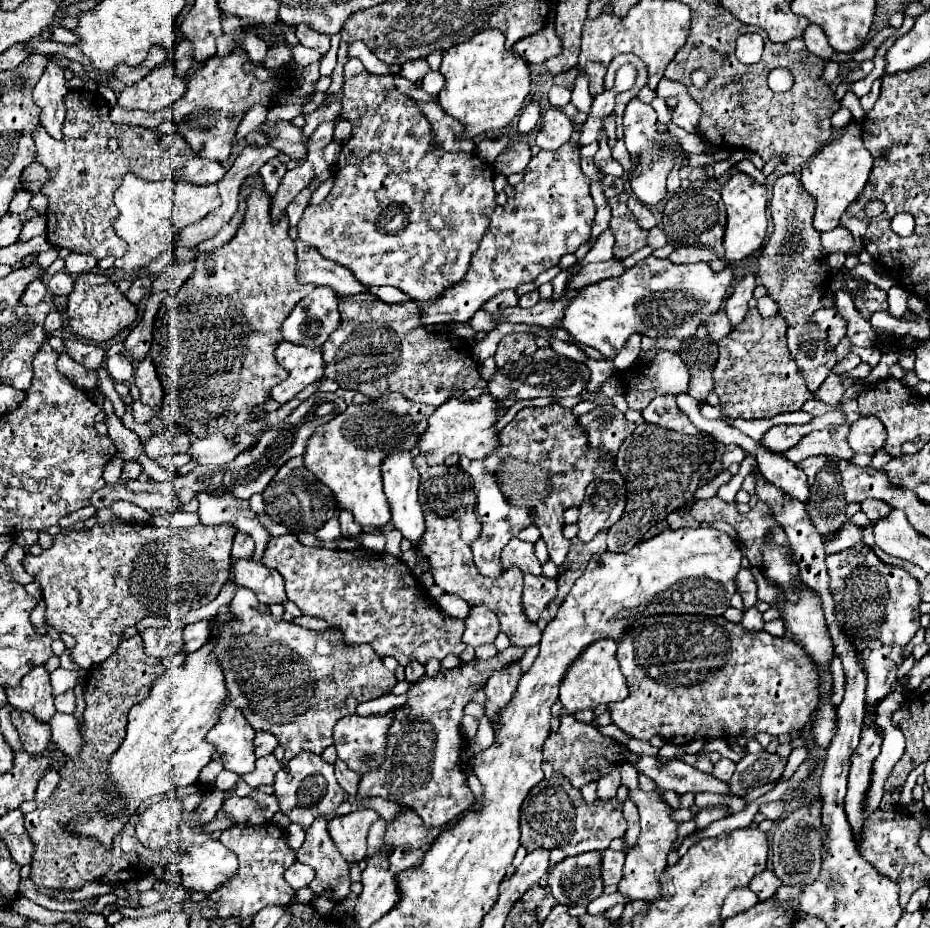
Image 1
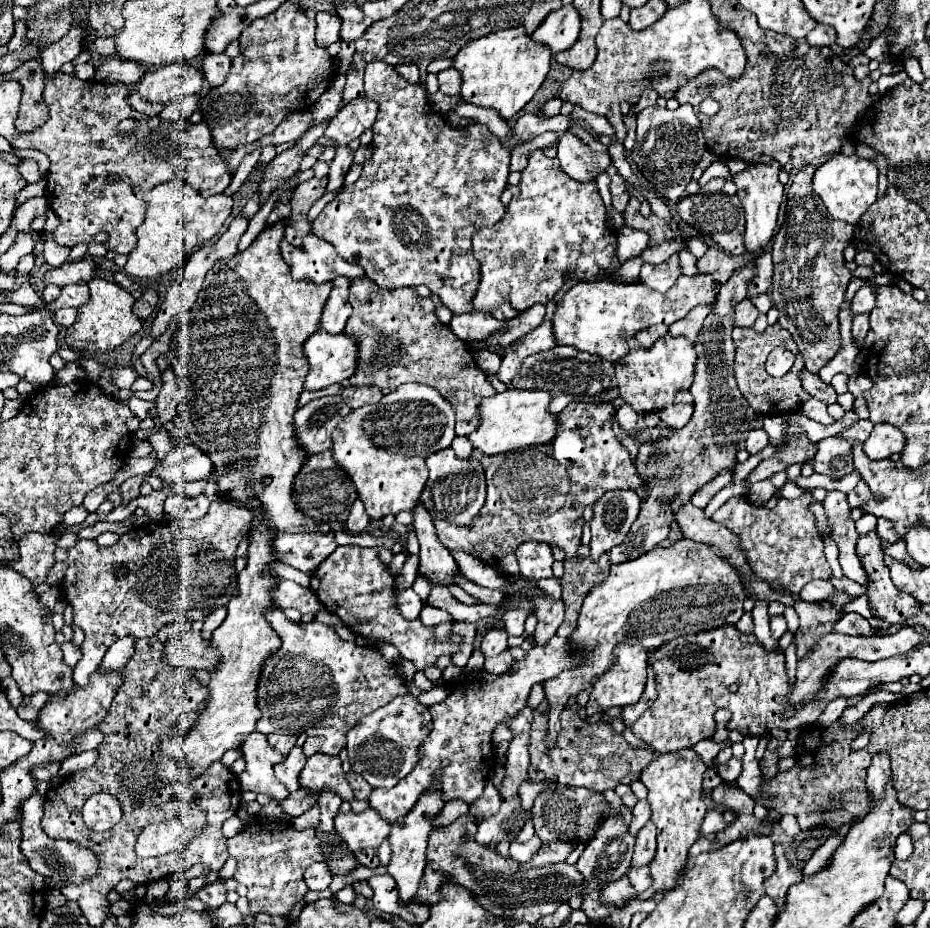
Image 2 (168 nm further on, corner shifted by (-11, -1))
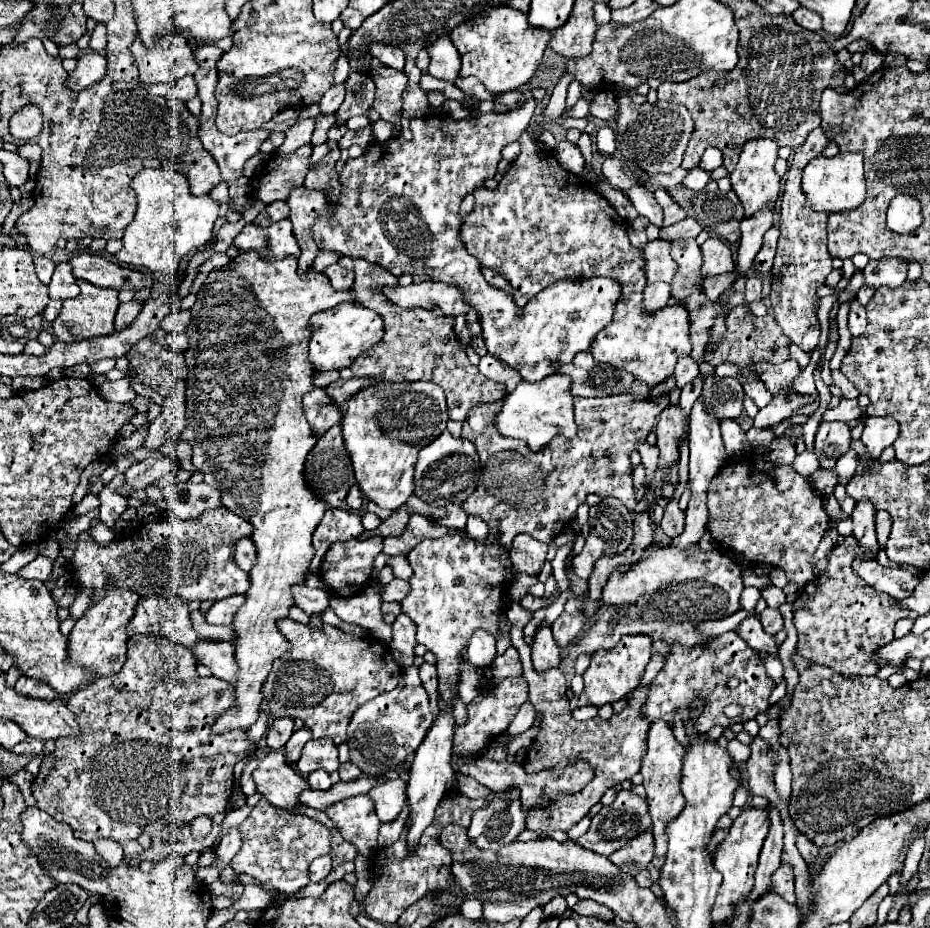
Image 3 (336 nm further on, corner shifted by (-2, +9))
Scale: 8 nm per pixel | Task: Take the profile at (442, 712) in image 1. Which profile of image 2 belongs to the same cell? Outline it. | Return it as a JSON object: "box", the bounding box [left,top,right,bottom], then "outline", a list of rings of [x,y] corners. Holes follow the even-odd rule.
{"box":[369,637,583,823],"outline":[[[555,637],[545,647],[535,645],[527,653],[527,659],[513,663],[509,673],[493,675],[493,679],[485,679],[485,681],[477,679],[471,683],[455,685],[451,695],[443,703],[429,707],[433,715],[433,731],[427,737],[427,743],[423,745],[421,759],[415,765],[415,771],[407,775],[407,779],[401,779],[393,789],[373,789],[369,797],[369,805],[381,815],[383,821],[395,823],[399,817],[411,811],[419,795],[431,785],[433,773],[443,759],[449,761],[449,765],[441,775],[445,801],[463,799],[471,805],[483,793],[487,773],[493,765],[493,761],[487,761],[487,759],[491,759],[493,755],[491,737],[495,727],[499,723],[511,721],[527,705],[531,687],[535,683],[543,683],[545,679],[551,679],[565,669],[579,667],[579,663],[583,663],[583,655],[571,645],[571,639]]]}

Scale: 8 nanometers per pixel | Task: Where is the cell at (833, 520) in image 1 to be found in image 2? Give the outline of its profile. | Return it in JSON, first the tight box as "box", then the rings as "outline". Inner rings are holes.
{"box":[813,437,853,471],"outline":[[[827,437],[817,443],[817,455],[813,459],[813,469],[825,471],[853,471],[851,445],[839,437]]]}

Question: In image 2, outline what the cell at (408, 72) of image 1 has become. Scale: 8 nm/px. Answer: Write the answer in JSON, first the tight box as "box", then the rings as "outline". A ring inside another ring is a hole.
{"box":[395,65,419,83],"outline":[[[397,65],[395,71],[407,81],[407,83],[419,83],[419,69],[415,65]]]}

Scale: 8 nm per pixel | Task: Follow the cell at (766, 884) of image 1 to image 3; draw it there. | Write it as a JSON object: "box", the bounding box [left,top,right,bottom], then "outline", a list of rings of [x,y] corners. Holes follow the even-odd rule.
{"box":[770,863,796,903],"outline":[[[780,863],[780,867],[774,871],[774,885],[770,885],[770,891],[774,891],[780,897],[784,897],[788,903],[796,903],[792,865]]]}

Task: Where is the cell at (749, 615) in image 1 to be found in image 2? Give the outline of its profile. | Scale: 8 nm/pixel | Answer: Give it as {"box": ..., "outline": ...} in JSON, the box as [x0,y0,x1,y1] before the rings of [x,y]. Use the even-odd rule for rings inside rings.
{"box":[771,615,787,639],"outline":[[[783,615],[771,617],[771,633],[773,633],[775,639],[781,639],[787,633],[787,621],[785,621]]]}

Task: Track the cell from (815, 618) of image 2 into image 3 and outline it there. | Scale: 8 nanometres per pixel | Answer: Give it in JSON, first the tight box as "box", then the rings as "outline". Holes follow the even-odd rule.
{"box":[792,537,910,677],"outline":[[[846,537],[828,555],[830,563],[826,571],[812,583],[808,583],[792,603],[794,627],[798,631],[798,653],[808,661],[826,665],[846,677],[876,675],[880,667],[872,659],[872,651],[876,651],[880,645],[890,643],[894,623],[902,617],[908,617],[910,613],[906,609],[900,609],[890,599],[880,599],[870,585],[858,579],[858,575],[850,567],[854,555],[862,559],[874,557],[870,551],[860,549],[854,537]]]}

